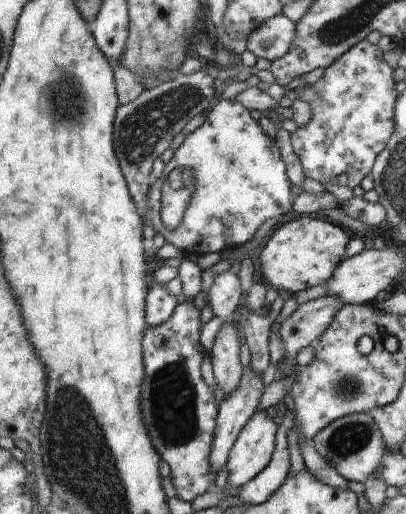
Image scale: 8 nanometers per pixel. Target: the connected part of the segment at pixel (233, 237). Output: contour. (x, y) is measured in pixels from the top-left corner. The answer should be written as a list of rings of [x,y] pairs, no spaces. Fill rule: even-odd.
[[[217,100],[204,116],[197,121],[187,132],[185,140],[175,150],[173,158],[165,164],[163,175],[151,183],[146,195],[146,202],[140,213],[150,219],[156,235],[167,243],[175,245],[186,255],[204,256],[207,253],[223,252],[245,245],[255,237],[261,224],[271,217],[283,215],[291,211],[293,195],[291,195],[291,182],[287,178],[285,162],[281,158],[281,151],[275,139],[269,138],[263,132],[258,121],[249,114],[250,111],[235,100]],[[176,167],[191,168],[196,177],[196,190],[185,210],[181,225],[169,231],[161,219],[162,185],[164,179]]]

